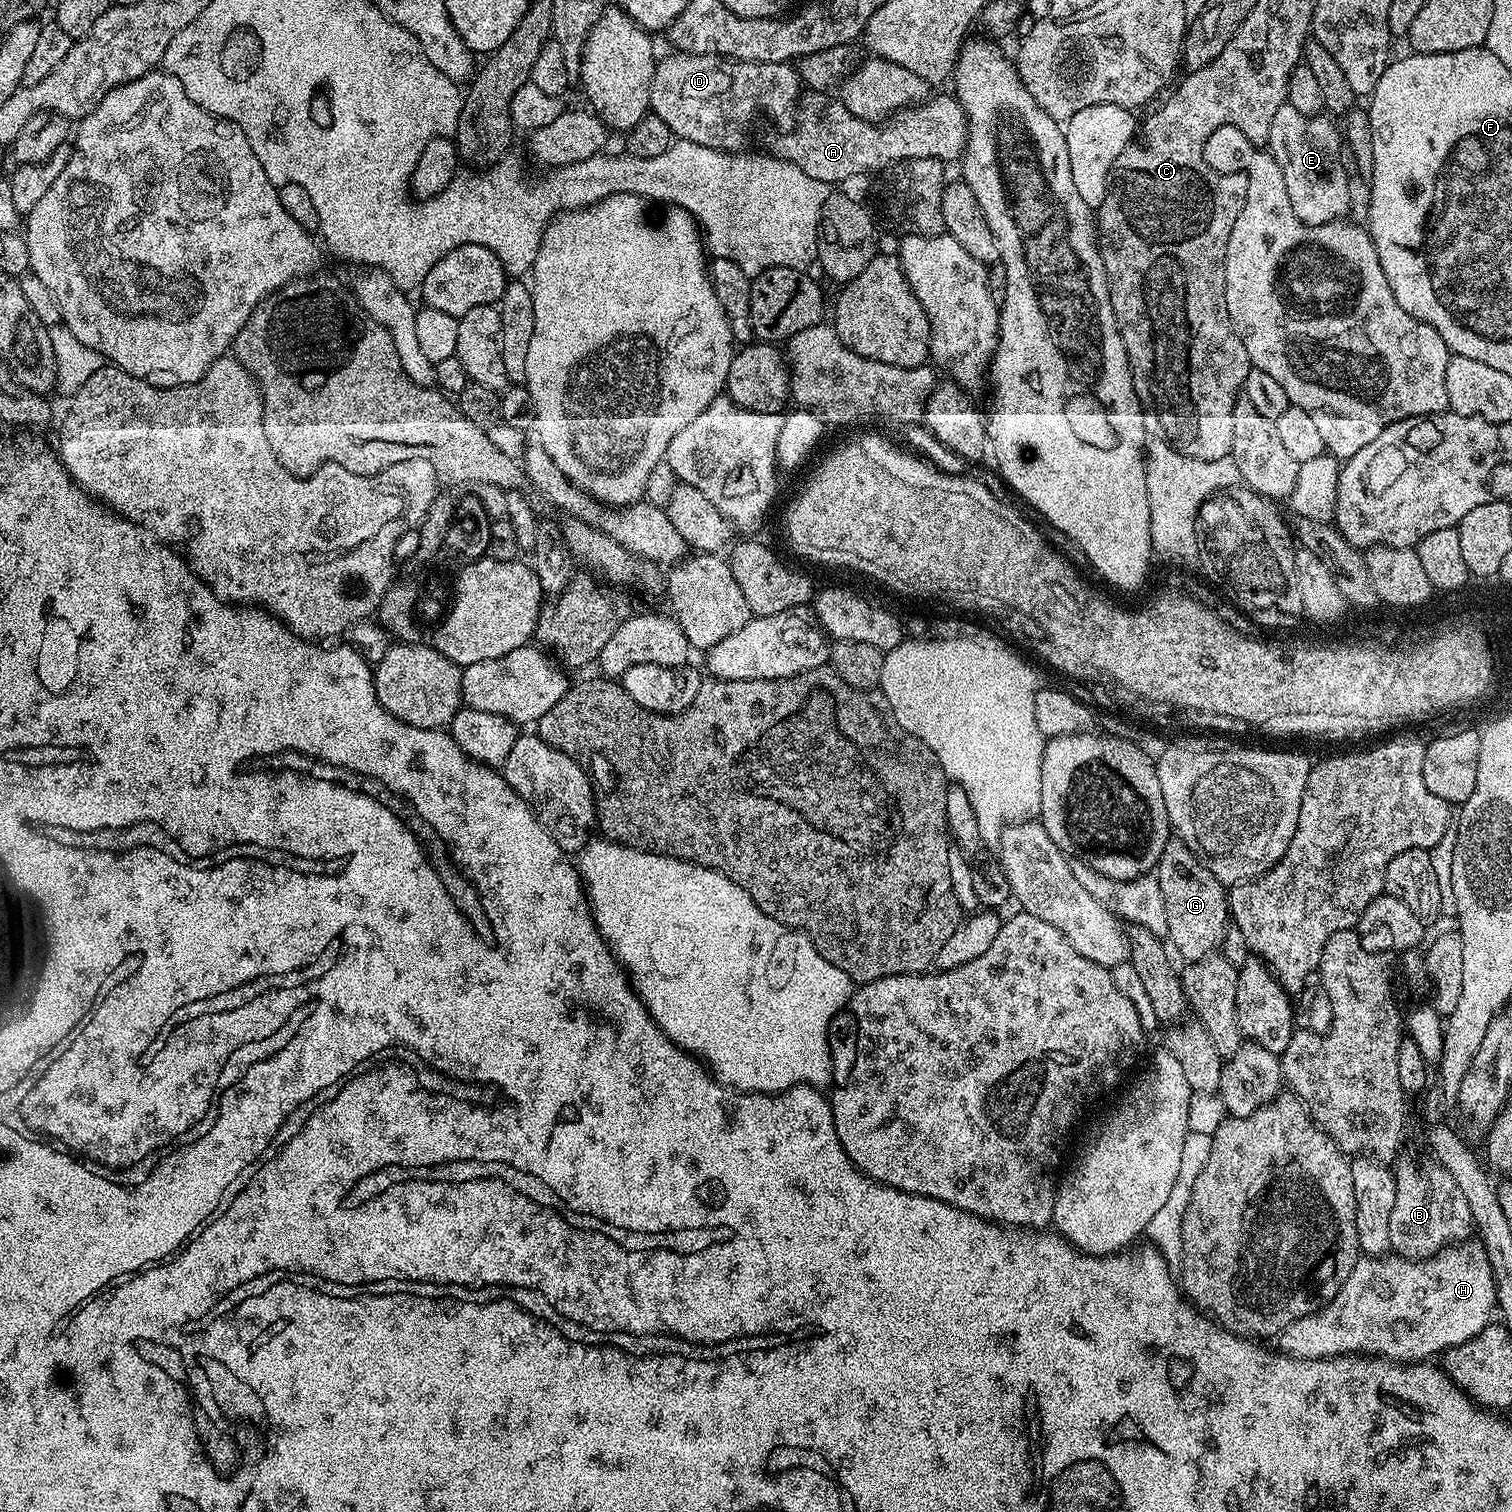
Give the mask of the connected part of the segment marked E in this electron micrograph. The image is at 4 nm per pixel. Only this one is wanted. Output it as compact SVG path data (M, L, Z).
M1287 102L1274 114L1270 122L1270 134L1266 145L1267 151L1282 166L1282 178L1286 178L1286 194L1290 194L1290 206L1294 206L1294 214L1307 224L1329 224L1335 220L1345 219L1349 214L1348 207L1352 204L1352 192L1348 189L1348 172L1344 169L1344 160L1340 157L1342 136L1336 133L1336 128L1323 115L1307 116L1298 114L1294 106Z

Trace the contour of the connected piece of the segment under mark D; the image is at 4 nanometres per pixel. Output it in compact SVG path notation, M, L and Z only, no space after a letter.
M673 51L672 56L657 59L656 69L654 70L654 78L650 82L650 102L652 103L650 112L651 115L662 118L662 122L666 122L666 126L670 126L673 137L677 140L689 140L690 142L698 142L698 146L710 146L719 152L739 152L745 146L744 135L748 132L748 127L752 124L752 119L759 112L765 112L774 123L777 124L777 129L791 129L798 111L800 97L802 95L802 83L797 69L791 63L779 64L778 62L746 62L745 60L735 61L727 56L703 56L702 54L694 54L693 52L678 52Z

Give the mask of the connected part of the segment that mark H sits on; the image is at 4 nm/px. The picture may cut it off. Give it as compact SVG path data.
M1452 1242L1428 1260L1404 1260L1395 1254L1361 1258L1332 1300L1314 1314L1290 1322L1280 1332L1278 1348L1299 1360L1363 1354L1402 1364L1424 1362L1474 1338L1490 1323L1496 1311L1496 1283L1483 1244Z

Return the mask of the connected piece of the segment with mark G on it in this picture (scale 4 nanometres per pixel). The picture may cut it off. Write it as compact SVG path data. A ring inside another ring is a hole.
M1169 839L1156 867L1156 877L1162 891L1167 924L1167 939L1171 947L1188 962L1201 960L1215 953L1222 944L1230 922L1227 889L1181 840Z

